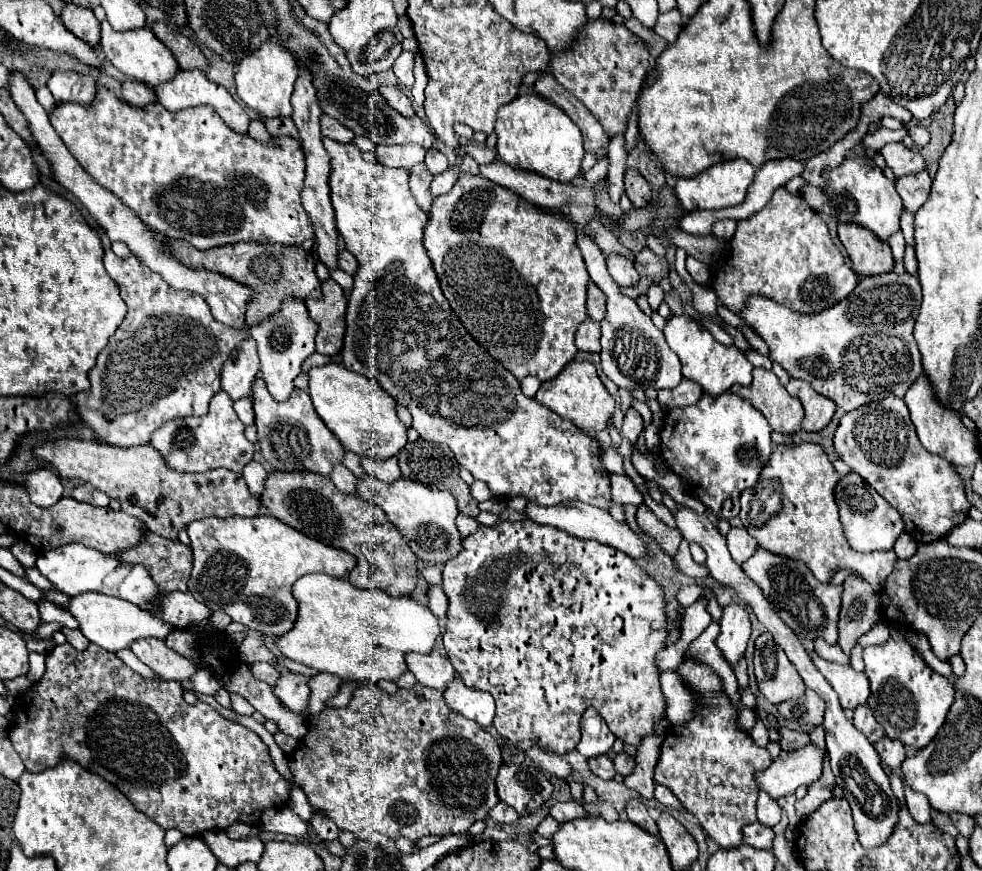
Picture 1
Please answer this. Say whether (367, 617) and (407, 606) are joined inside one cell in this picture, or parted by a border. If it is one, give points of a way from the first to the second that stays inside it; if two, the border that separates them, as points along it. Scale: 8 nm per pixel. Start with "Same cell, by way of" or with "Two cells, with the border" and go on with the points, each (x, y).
Same cell, by way of (370, 620), (384, 619)

